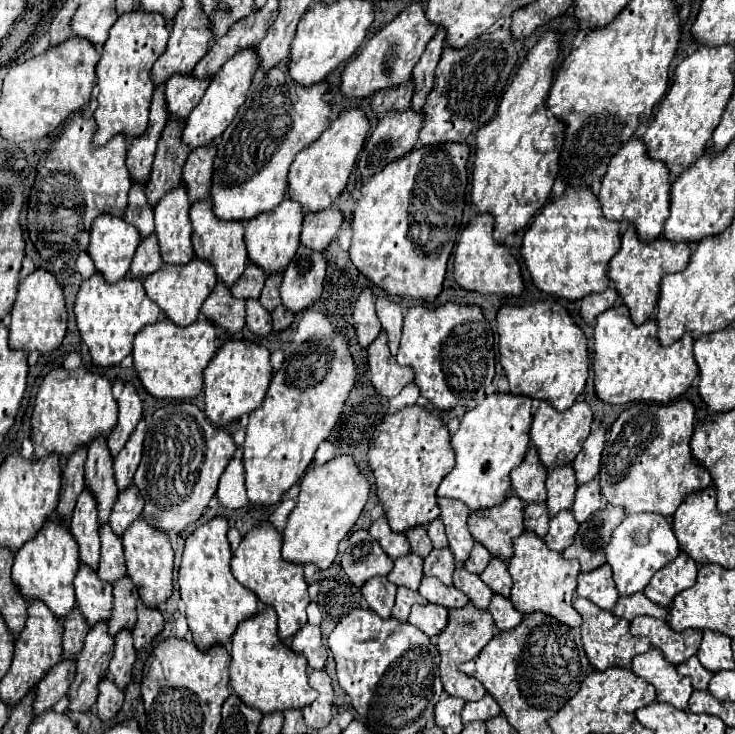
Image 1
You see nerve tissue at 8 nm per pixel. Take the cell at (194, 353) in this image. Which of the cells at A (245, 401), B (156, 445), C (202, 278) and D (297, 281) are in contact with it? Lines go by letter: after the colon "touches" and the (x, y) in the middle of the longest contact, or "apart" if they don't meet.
A: touches (206, 366)
B: touches (180, 401)
C: touches (181, 324)
D: apart

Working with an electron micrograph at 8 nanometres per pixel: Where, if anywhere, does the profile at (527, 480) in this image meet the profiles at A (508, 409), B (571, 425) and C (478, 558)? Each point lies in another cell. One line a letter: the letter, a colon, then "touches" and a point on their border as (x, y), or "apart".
A: touches (514, 468)
B: touches (539, 456)
C: apart

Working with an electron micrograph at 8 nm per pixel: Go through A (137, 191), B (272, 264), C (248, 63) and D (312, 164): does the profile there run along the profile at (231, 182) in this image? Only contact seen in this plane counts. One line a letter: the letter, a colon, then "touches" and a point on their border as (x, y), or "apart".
A: apart
B: touches (267, 210)
C: touches (233, 118)
D: touches (298, 153)

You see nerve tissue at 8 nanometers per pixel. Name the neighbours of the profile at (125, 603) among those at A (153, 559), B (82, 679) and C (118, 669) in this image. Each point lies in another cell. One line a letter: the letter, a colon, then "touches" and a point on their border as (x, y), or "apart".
A: touches (134, 584)
B: touches (108, 629)
C: touches (122, 629)

